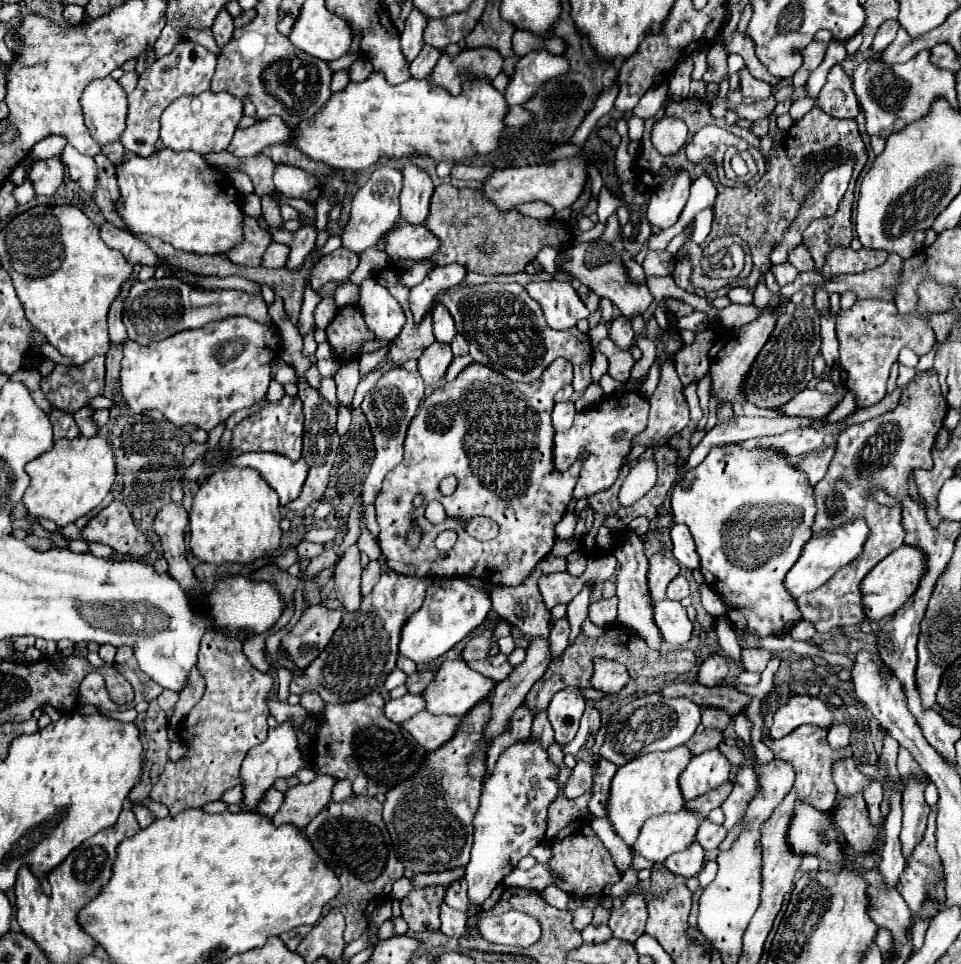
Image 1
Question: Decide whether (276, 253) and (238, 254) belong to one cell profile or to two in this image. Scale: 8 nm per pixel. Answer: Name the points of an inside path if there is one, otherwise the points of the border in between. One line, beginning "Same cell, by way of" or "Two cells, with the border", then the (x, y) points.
Two cells, with the border (261, 265), (264, 251), (267, 249), (267, 246), (269, 246), (269, 244), (272, 241)

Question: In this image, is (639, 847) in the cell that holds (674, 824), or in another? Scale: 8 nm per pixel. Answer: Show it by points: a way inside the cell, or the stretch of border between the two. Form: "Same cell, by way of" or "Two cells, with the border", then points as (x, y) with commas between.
Same cell, by way of (653, 844)

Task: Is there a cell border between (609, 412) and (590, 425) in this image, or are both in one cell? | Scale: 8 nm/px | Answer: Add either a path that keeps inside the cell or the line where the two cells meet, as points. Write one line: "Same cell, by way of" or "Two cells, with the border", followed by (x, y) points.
Same cell, by way of (601, 420)

